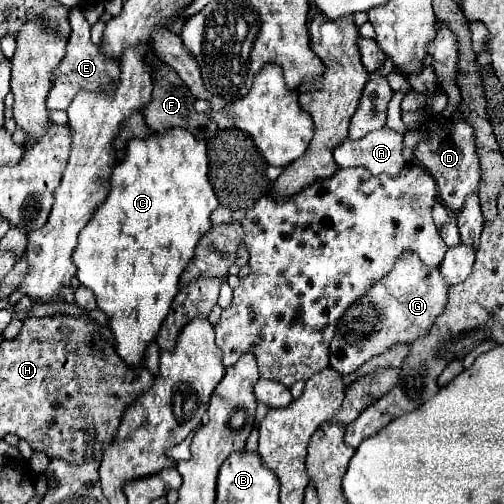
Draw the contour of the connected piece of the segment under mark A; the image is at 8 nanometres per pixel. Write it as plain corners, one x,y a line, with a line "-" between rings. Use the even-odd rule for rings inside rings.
383,127
363,139
345,139
333,149
340,168
363,167
371,175
399,175
407,161
403,157
403,135

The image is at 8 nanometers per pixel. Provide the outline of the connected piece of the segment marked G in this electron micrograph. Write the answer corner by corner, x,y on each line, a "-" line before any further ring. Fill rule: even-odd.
411,251
407,255
401,255
395,261
395,267
391,269
391,273
387,273
379,283
373,283
373,287
369,287
367,295
363,295
363,299
357,299
343,313
343,319
339,319
339,323
335,327
335,337
331,341
331,367
343,375
349,375
349,373
357,371
365,361
395,347
397,343
411,343
411,341
427,335
427,331
431,329
431,325
435,323
435,319
443,313
443,309
447,305
447,289
449,289
447,281
439,275
439,267
427,267

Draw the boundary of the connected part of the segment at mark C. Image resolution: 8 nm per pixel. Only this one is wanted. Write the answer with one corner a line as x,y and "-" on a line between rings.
173,127
171,131
163,131
163,135
149,135
147,139
131,139
131,143
127,143
127,149
125,149
125,157
123,161
119,161
113,171
111,171
111,177
109,177
109,193
105,197
105,201
95,209
93,217
89,219
89,223
85,225
85,229
79,233
79,243
75,247
75,253
73,253
73,261
75,261
75,267
77,267
77,279
81,281
81,285
89,287
95,297
97,297
97,305
99,309
107,315
109,319
109,327
115,335
115,343
117,343
117,353
123,361
127,361
127,365
139,365
141,363
141,357
143,357
143,351
145,347
157,337
159,333
159,327
165,319
165,315
169,313
169,307
171,307
171,301
173,297
177,295
179,291
179,275
183,273
185,265
189,263
189,259
193,257
193,251
201,239
201,235
205,235
209,229
211,229
211,221
209,221
209,215
211,211
219,205
217,201
217,195
209,183
209,159
207,159
207,147
205,147
205,141
197,141
189,131
183,131
181,127

